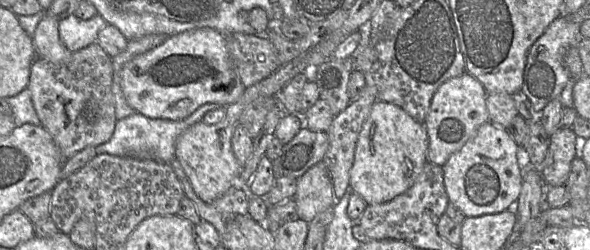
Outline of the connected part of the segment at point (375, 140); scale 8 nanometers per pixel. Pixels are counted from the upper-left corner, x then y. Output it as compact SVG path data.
M376 101L365 120L356 144L354 162L350 170L350 189L360 195L367 205L388 202L406 192L423 170L427 159L429 137L424 123L415 120L401 107Z

